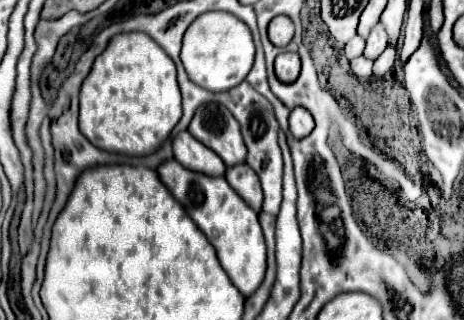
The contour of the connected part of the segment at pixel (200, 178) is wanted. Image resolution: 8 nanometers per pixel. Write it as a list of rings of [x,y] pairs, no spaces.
[[[169,159],[157,167],[157,173],[171,195],[183,205],[187,215],[197,223],[197,227],[205,233],[209,243],[215,247],[217,257],[233,285],[243,293],[251,295],[263,281],[267,267],[267,249],[261,225],[257,221],[257,213],[227,185],[225,177],[211,177],[205,173],[195,173],[179,161]]]

